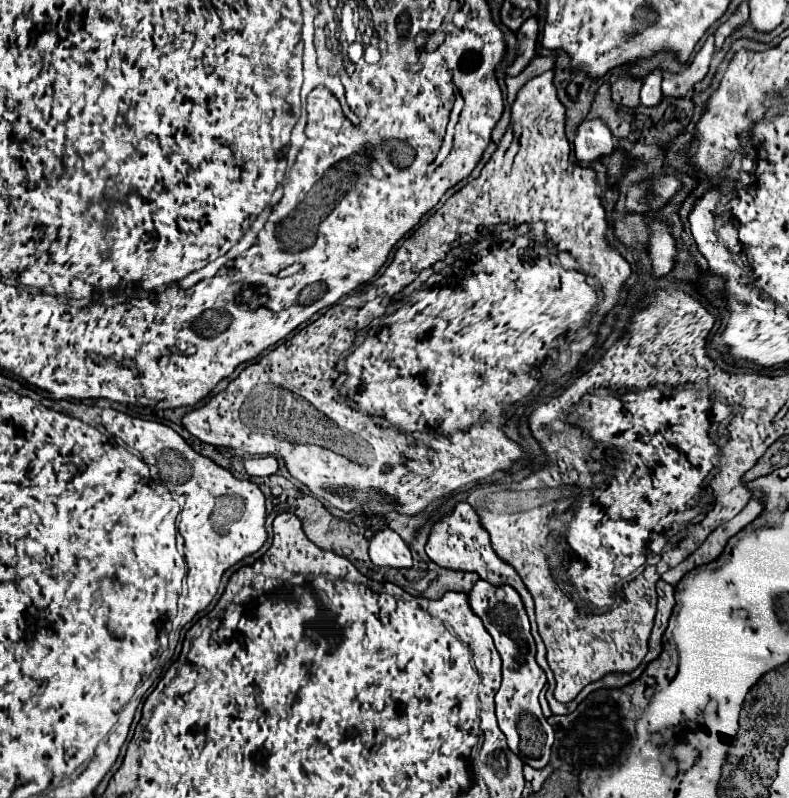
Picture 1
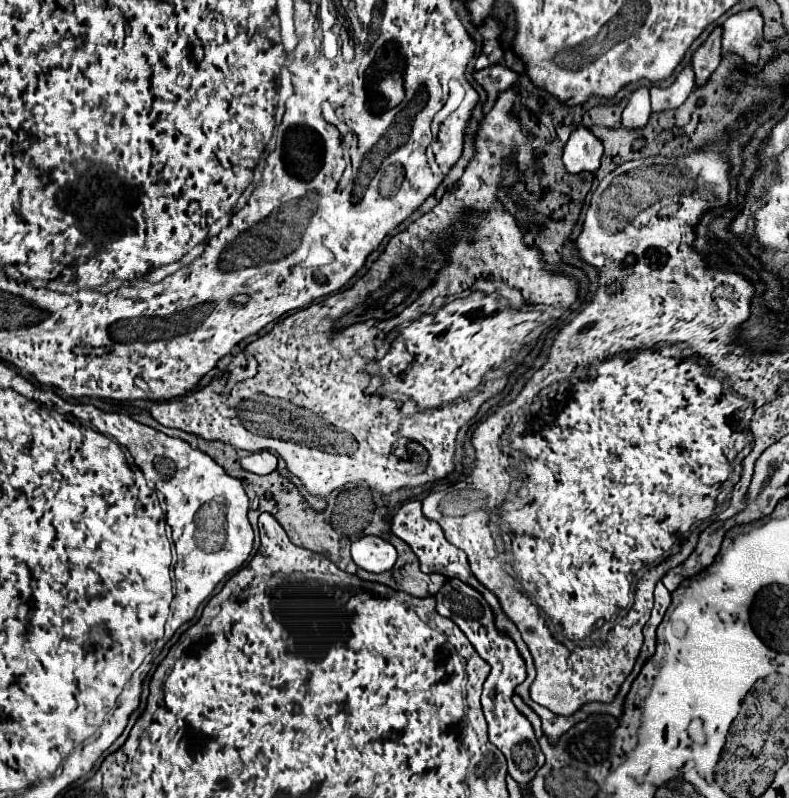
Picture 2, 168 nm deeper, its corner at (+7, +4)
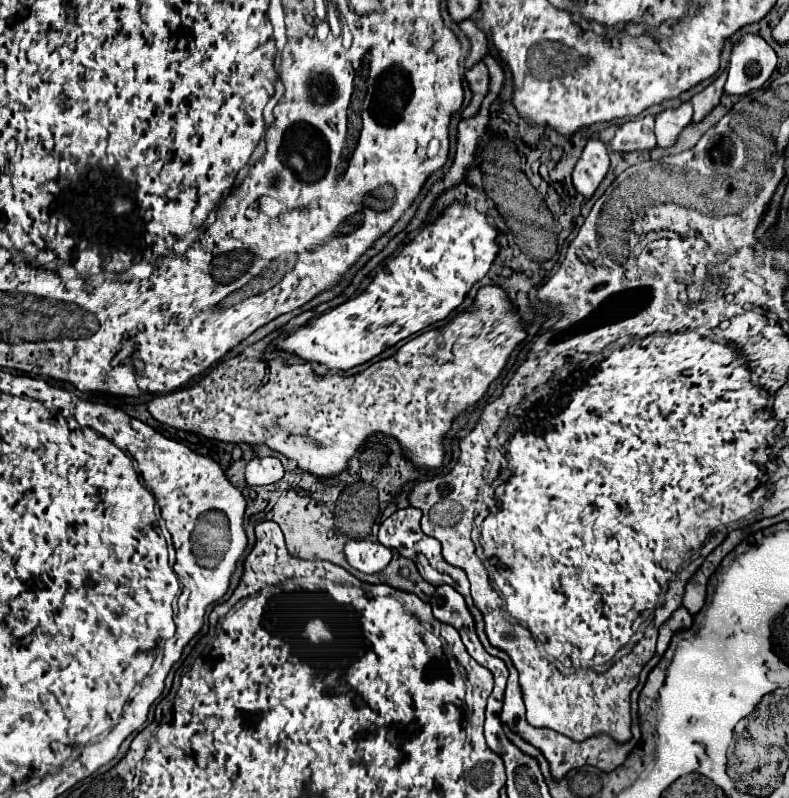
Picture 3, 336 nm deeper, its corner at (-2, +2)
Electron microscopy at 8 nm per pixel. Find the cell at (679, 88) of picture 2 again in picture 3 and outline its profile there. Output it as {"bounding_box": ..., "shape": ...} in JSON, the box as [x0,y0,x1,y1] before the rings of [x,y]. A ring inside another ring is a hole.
{"bounding_box":[655,101,693,147],"shape":[[[685,101],[675,109],[665,109],[657,115],[655,123],[655,135],[657,135],[657,145],[659,147],[669,147],[677,141],[677,135],[685,125],[691,123],[693,117],[693,103]]]}

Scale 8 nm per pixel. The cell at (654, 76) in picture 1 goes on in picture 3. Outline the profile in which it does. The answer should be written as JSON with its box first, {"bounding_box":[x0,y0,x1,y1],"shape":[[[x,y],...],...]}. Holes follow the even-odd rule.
{"bounding_box":[609,115,655,153],"shape":[[[647,115],[643,119],[627,121],[619,127],[615,137],[611,139],[609,147],[621,153],[629,151],[639,151],[639,149],[653,149],[655,147],[655,117]]]}

